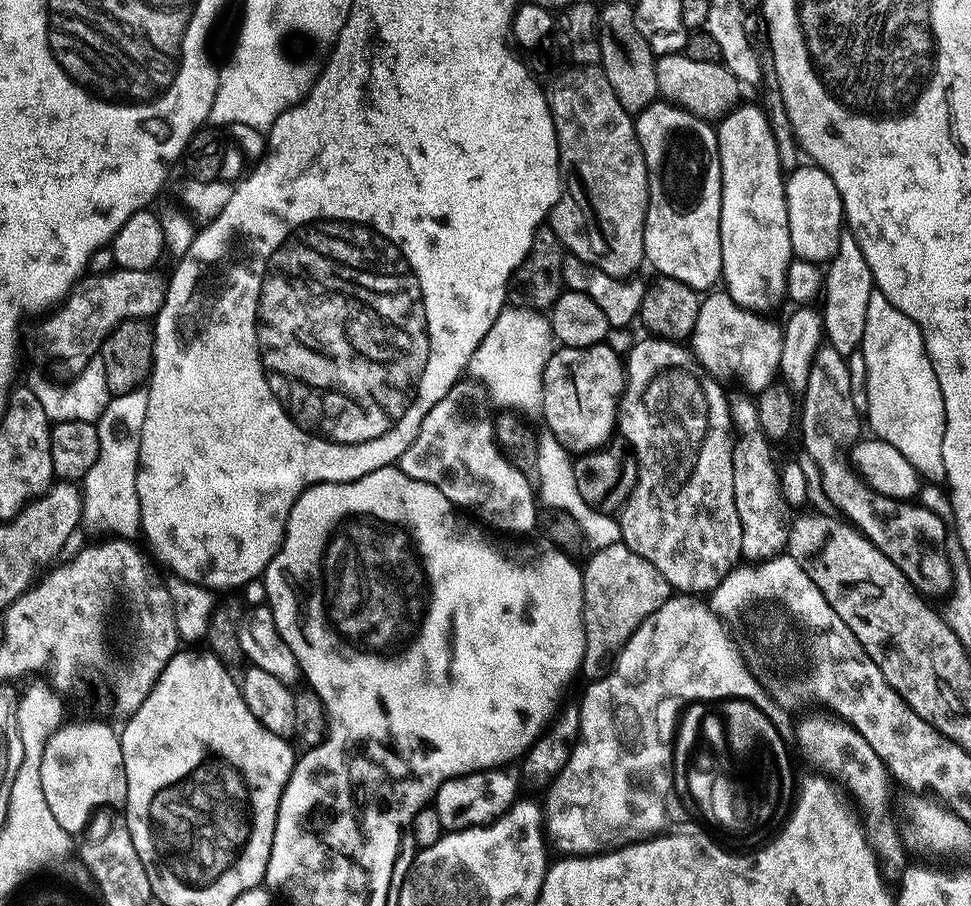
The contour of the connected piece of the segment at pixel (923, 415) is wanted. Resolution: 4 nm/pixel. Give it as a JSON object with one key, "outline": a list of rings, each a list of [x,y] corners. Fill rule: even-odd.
{"outline":[[[873,290],[870,306],[866,306],[866,330],[859,351],[866,358],[866,424],[872,427],[871,435],[894,446],[927,481],[943,481],[946,474],[946,462],[942,462],[946,406],[942,398],[942,386],[938,386],[938,374],[934,374],[932,359],[928,357],[919,326],[906,318],[906,314],[902,314],[902,310],[898,310],[894,302],[886,298],[886,294]]]}

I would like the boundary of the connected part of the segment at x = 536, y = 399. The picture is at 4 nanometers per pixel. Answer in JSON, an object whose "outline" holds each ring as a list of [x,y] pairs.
{"outline":[[[506,306],[494,326],[490,326],[486,338],[482,338],[478,350],[474,350],[470,372],[488,389],[493,405],[528,412],[531,408],[539,409],[544,403],[544,368],[553,351],[552,321],[543,311],[528,306]]]}

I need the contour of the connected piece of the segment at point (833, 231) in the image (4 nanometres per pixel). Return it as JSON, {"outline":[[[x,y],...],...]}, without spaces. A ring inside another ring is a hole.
{"outline":[[[800,164],[787,175],[784,193],[793,255],[815,264],[828,263],[837,253],[840,235],[844,231],[844,207],[833,179],[816,165]]]}

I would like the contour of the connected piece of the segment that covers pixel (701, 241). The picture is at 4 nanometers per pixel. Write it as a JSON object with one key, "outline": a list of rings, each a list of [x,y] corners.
{"outline":[[[654,102],[635,117],[638,142],[646,158],[648,171],[648,209],[644,223],[644,254],[647,263],[653,264],[659,275],[669,276],[678,282],[686,282],[686,286],[697,290],[712,290],[717,287],[722,276],[722,238],[720,237],[720,215],[722,214],[722,174],[720,173],[720,147],[716,144],[715,127],[707,119],[700,119],[694,113],[681,108],[676,103]]]}

